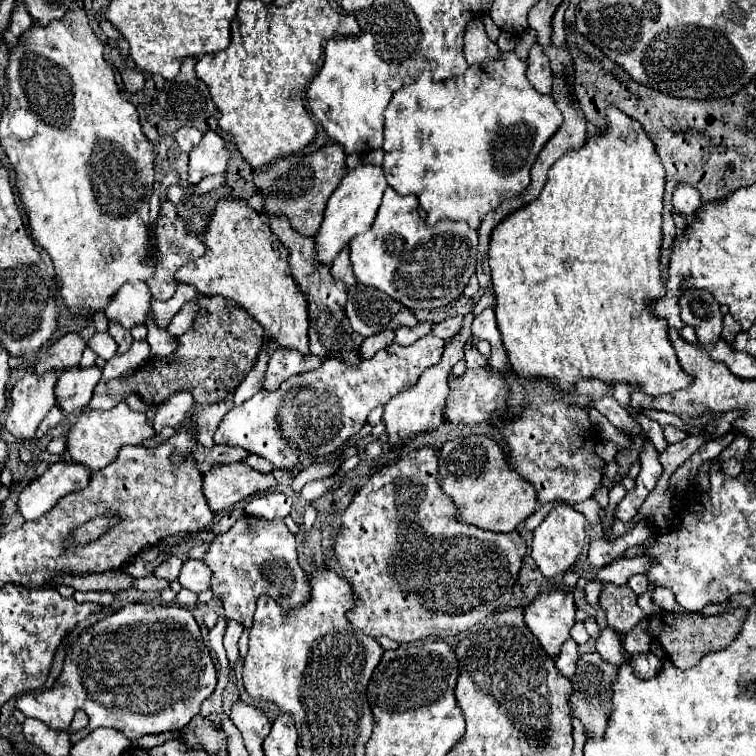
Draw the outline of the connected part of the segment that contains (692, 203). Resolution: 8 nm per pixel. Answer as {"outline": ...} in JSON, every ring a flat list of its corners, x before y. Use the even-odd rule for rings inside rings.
{"outline":[[677,183,675,191,673,191,673,209,677,213,681,213,685,219,693,219,697,207,701,203,701,195,695,187,691,187,689,183]]}

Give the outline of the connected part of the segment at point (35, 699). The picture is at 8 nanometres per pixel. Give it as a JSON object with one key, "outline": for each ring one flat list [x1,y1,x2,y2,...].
{"outline":[[129,603,87,627,71,645,55,685,41,693,25,693,17,697,17,709,23,711,25,717,35,717,45,725,63,731,69,729,75,711,85,711,89,725,81,731,75,731,71,735,71,743,77,743,99,727,113,727,133,741,143,735,181,731,199,713,201,703,215,691,215,687,217,671,207,647,203,645,199,625,189,609,175,605]]}

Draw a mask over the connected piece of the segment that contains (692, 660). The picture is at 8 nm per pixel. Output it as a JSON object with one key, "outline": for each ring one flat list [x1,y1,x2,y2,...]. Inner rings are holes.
{"outline":[[731,607,721,615,705,615,703,613,671,613,671,611,657,611,655,615,647,617,647,633,653,637,655,643,663,647,671,663,679,669,693,667,699,663,699,659,711,651,719,651,721,647,727,647,737,633,741,631,741,625,747,619,749,609,747,607],[693,615,693,617,691,617]]}

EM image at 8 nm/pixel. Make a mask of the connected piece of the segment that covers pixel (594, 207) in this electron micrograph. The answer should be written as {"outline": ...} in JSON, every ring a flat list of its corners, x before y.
{"outline":[[611,107,607,111,607,123,609,129,601,133,599,137,591,139,587,145,583,145,579,151,571,151,571,155,563,155,551,169,547,183,541,191,541,195,531,201,527,207,521,207,519,211,511,213,507,219,501,221,497,231,491,235,489,243,489,265,493,275,493,291,495,291,495,313,497,313,497,327,503,337,503,345,507,349,509,363,513,371,523,379,545,379,545,381,557,381,557,387,561,391,573,391,575,383,579,379,599,379,605,383,627,383,639,387,645,395,657,397,663,393,671,393,677,389,685,389,693,383,693,377,687,375,675,355,675,349,667,337,667,321,657,319,647,311,647,299,657,299,665,291,665,283,661,279,661,267,659,267,659,253,661,253,661,211,663,211,663,189,665,189,665,171,659,161,659,155,643,131,641,123,627,117,617,107]]}

